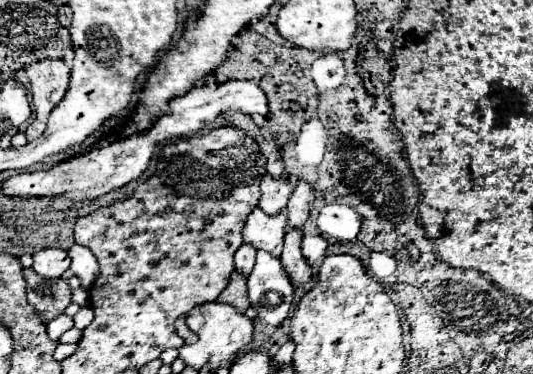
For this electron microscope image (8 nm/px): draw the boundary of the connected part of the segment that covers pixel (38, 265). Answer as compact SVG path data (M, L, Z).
M47 247L33 255L33 269L45 279L57 279L69 269L69 255L59 247Z

